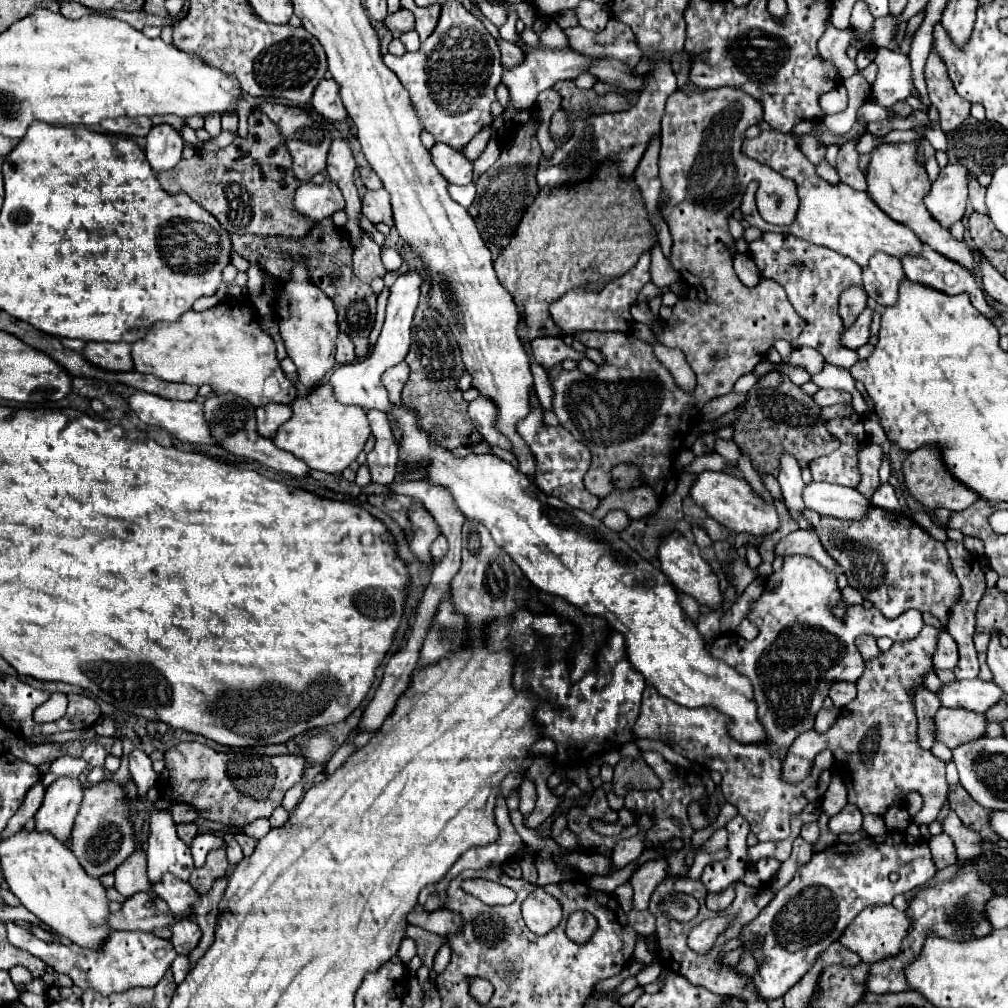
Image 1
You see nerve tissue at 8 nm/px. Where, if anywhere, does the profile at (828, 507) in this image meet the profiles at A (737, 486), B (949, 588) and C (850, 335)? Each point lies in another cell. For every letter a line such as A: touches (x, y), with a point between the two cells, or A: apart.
A: apart
B: touches (840, 518)
C: apart

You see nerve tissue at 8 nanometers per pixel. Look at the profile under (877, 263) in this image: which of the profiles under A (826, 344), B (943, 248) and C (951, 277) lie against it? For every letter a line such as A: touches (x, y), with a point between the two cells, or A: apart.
A: touches (861, 277)
B: apart
C: touches (903, 269)

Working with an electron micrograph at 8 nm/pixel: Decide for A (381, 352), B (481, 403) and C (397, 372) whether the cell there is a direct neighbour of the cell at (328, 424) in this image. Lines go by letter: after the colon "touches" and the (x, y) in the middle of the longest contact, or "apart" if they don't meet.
A: touches (340, 400)
B: apart
C: apart

